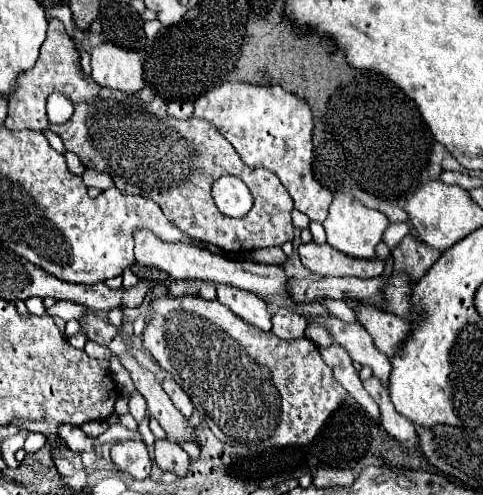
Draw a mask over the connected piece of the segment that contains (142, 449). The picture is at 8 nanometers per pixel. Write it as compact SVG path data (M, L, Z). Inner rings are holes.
M124 441L116 443L110 451L112 461L116 467L124 473L128 473L134 479L146 479L150 475L150 457L148 449L140 441Z

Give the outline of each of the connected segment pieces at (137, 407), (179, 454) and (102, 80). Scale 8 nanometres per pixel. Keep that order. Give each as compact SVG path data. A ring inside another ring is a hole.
M134 393L130 397L130 415L136 419L136 421L142 421L144 415L146 415L146 401L140 393Z
M156 439L154 461L162 471L172 471L172 473L184 477L188 471L190 457L178 443L172 443L168 439Z
M102 43L92 49L92 79L102 85L124 93L144 89L142 63L138 51L126 51L112 43Z

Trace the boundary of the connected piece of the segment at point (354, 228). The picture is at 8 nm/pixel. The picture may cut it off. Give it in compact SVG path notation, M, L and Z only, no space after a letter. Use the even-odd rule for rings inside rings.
M338 193L330 205L330 211L328 211L328 217L326 221L322 223L324 229L326 229L326 237L328 237L328 243L350 255L350 257L358 257L358 259L374 259L376 253L374 253L374 247L382 241L382 235L388 227L388 217L382 213L382 211L376 211L376 209L368 209L366 205L362 205L360 201L354 201L350 195L342 195Z

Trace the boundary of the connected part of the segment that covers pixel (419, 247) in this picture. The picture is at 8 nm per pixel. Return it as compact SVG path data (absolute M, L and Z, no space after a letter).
M408 235L398 249L394 249L394 273L406 271L412 281L424 277L424 273L440 259L440 251L430 249L416 235Z

